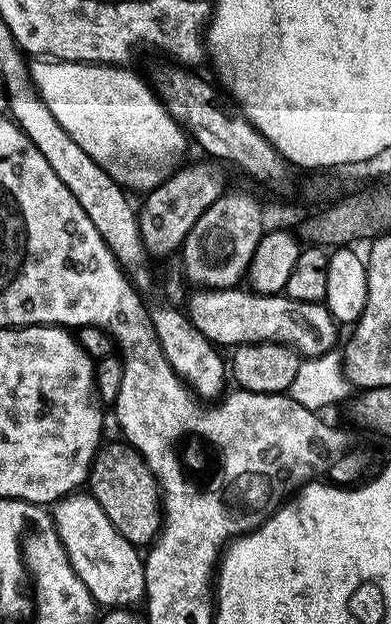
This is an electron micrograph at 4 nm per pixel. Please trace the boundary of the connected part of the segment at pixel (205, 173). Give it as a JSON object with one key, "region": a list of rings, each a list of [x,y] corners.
{"region":[[[215,161],[203,162],[207,163],[188,162],[180,166],[163,184],[148,192],[143,207],[141,203],[138,208],[143,244],[152,256],[167,257],[178,252],[187,240],[187,234],[193,229],[193,225],[197,225],[201,213],[205,213],[205,209],[209,209],[209,205],[213,205],[213,201],[217,201],[228,190],[227,175],[222,171],[224,168]]]}

